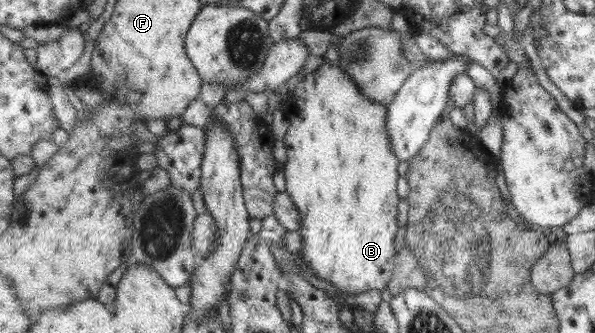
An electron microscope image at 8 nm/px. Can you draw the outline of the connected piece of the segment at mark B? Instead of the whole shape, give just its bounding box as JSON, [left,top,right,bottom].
[283,63,400,294]

